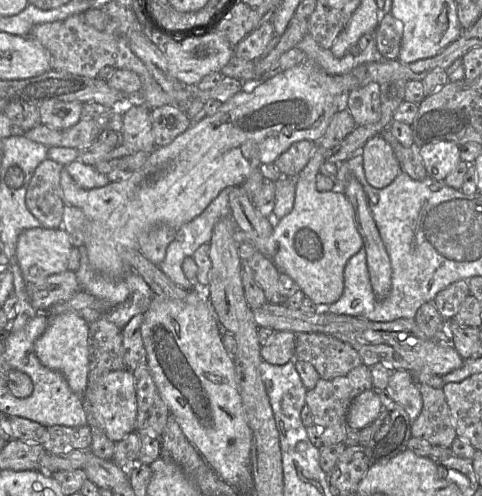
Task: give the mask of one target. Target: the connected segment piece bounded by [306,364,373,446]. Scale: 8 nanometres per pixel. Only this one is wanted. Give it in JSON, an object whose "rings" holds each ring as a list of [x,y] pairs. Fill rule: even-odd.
{"rings":[[[361,364],[344,376],[332,380],[320,378],[316,386],[306,393],[306,404],[313,415],[313,423],[320,430],[323,446],[343,443],[347,430],[347,412],[355,397],[373,389],[370,367]]]}

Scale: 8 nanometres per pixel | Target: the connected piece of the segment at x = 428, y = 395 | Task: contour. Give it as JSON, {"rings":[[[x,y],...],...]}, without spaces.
{"rings":[[[420,384],[418,388],[422,409],[411,423],[412,437],[426,440],[433,446],[450,448],[457,434],[444,391],[426,384]]]}

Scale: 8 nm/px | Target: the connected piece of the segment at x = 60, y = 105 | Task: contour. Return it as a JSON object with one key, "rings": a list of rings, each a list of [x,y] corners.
{"rings":[[[47,101],[38,107],[41,124],[64,131],[81,119],[82,103],[73,101]]]}

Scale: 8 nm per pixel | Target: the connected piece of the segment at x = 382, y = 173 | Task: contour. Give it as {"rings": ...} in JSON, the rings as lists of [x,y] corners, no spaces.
{"rings":[[[380,135],[365,143],[362,157],[365,177],[374,188],[387,187],[402,171],[393,148]]]}

